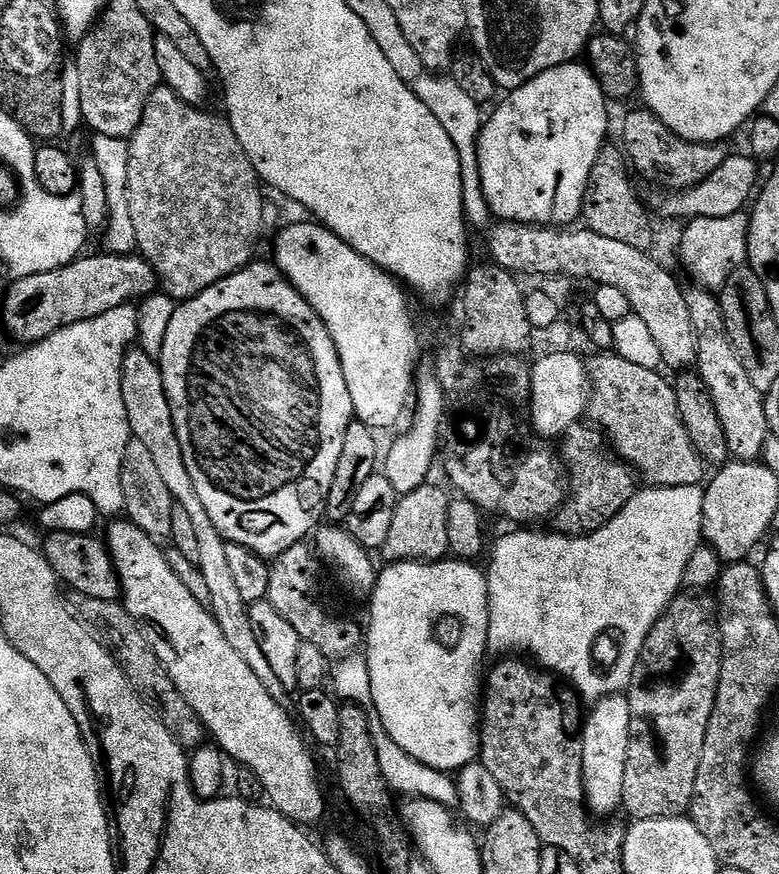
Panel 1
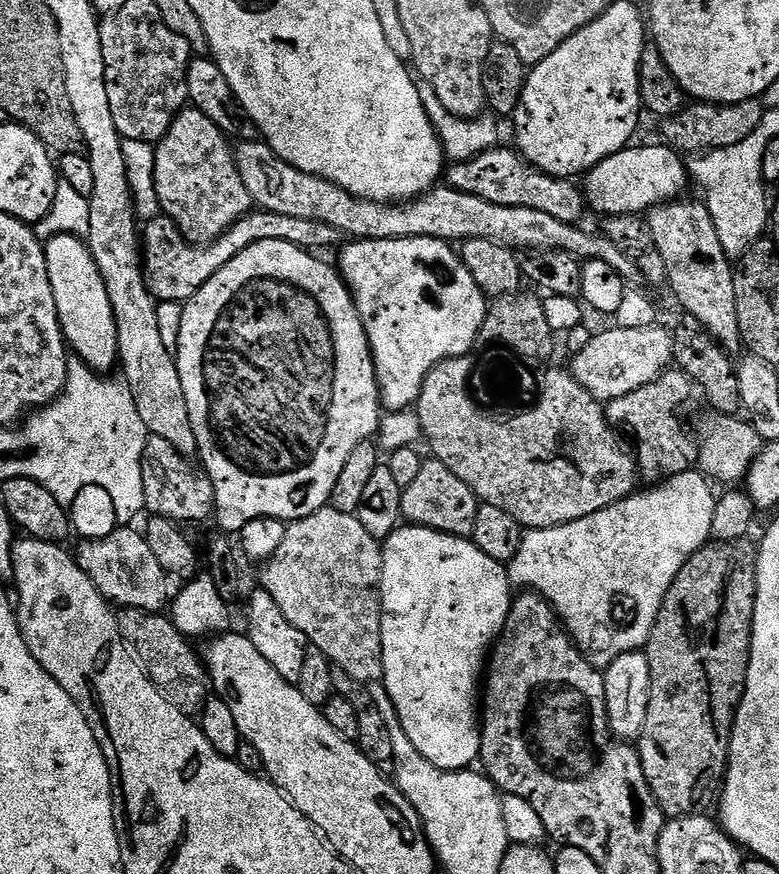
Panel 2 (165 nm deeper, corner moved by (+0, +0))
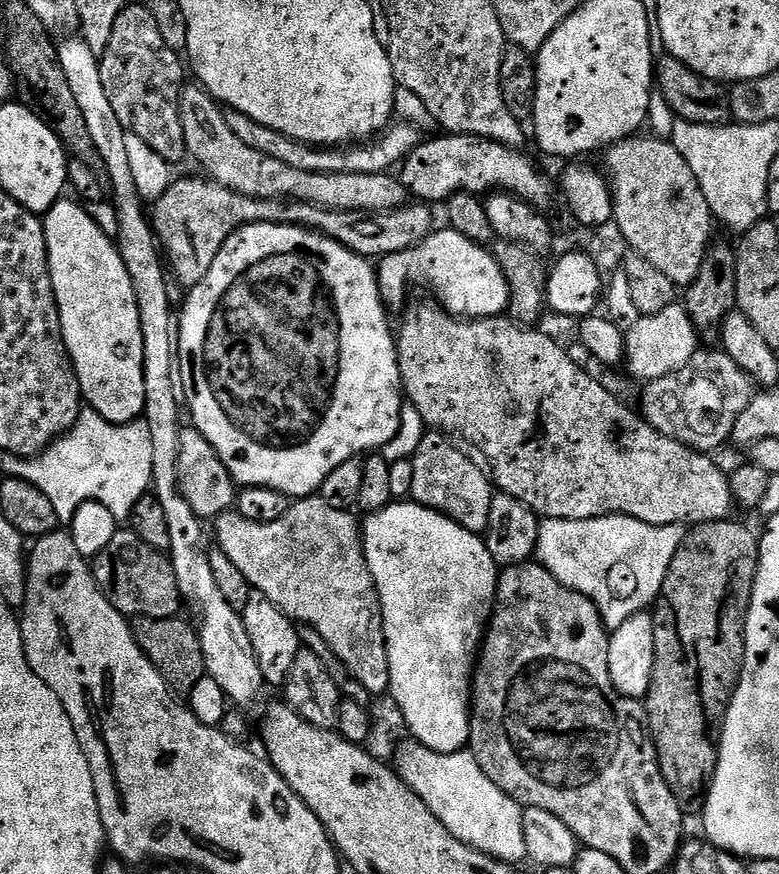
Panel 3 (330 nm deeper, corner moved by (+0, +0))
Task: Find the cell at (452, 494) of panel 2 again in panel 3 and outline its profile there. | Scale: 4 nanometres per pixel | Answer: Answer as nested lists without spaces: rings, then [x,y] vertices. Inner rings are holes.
[[[429,431],[420,443],[420,451],[412,460],[414,482],[411,499],[435,512],[441,512],[466,530],[477,534],[488,531],[494,484],[489,473],[479,468],[466,453],[451,444],[445,433]]]

